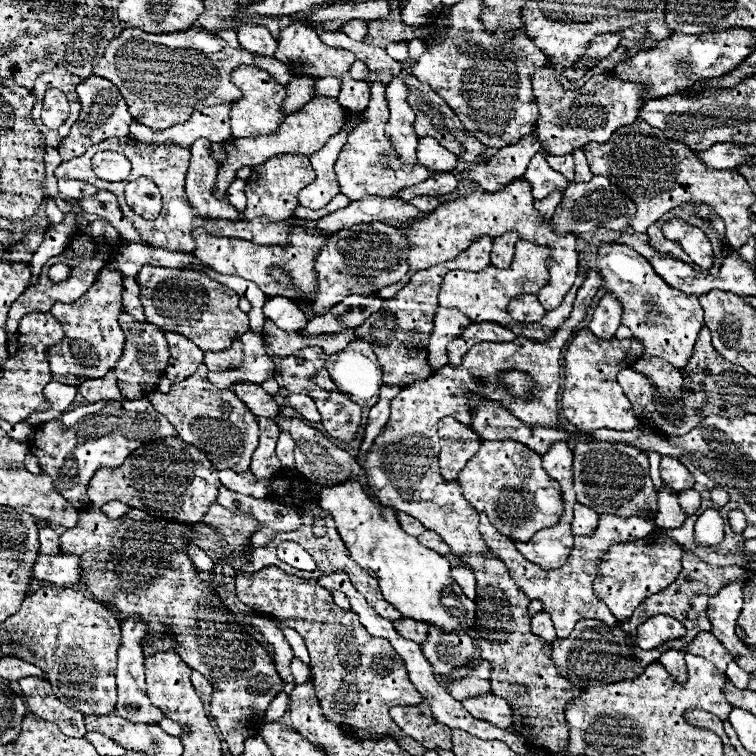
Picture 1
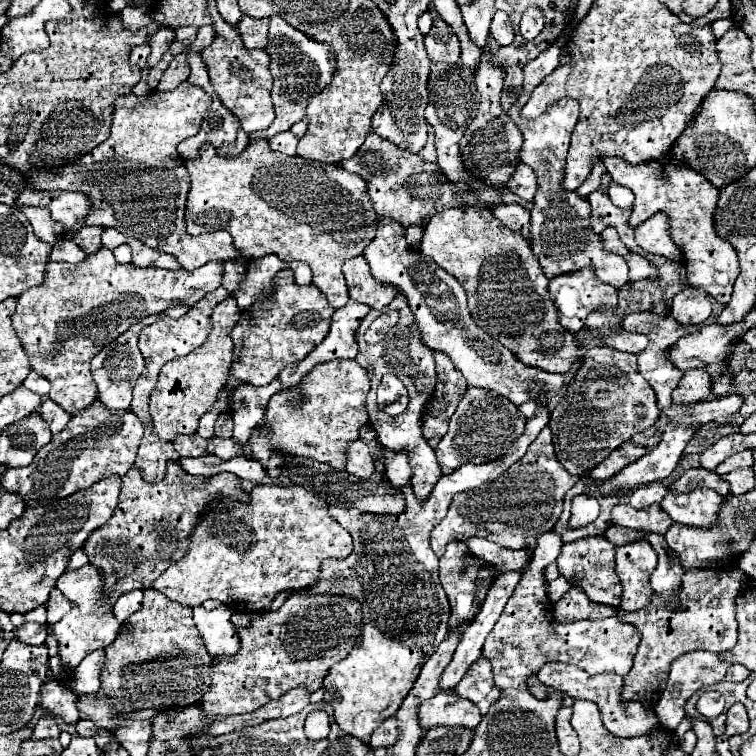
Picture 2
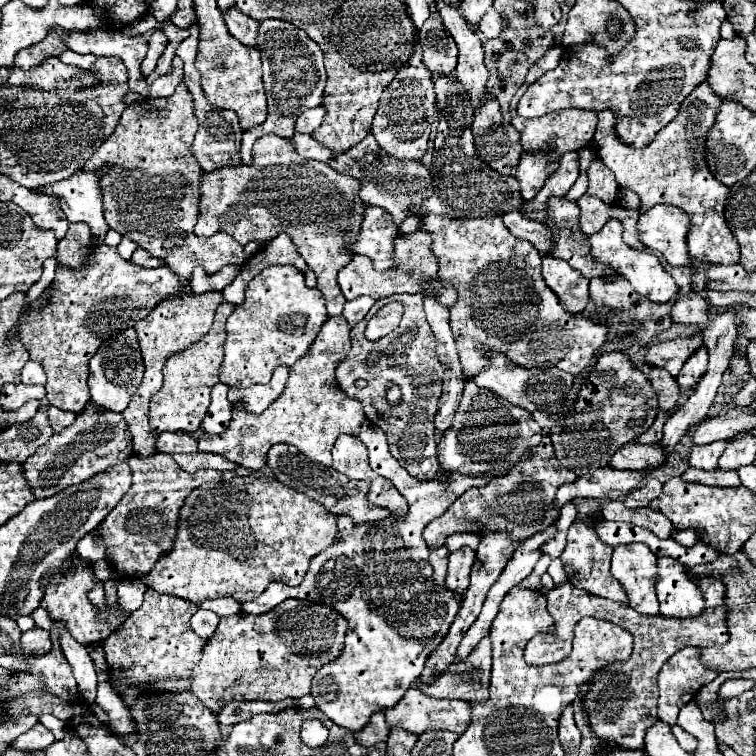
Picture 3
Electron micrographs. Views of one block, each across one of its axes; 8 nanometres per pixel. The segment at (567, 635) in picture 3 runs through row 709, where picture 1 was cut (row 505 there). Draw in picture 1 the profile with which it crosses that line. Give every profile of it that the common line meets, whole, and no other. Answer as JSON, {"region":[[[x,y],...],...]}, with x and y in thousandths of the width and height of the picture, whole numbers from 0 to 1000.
{"region":[[[762,582],[759,590],[759,648],[762,661],[791,680],[812,683],[849,683],[852,688],[865,688],[868,680],[868,648],[857,627],[854,598],[820,585],[802,582]]]}

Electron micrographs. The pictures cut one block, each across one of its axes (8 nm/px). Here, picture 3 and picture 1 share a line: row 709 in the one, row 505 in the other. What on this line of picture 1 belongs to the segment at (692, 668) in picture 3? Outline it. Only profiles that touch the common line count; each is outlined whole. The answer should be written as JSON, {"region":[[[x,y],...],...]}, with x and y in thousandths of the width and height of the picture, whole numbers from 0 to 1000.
{"region":[[[878,640],[870,648],[870,680],[868,680],[868,696],[873,698],[899,698],[907,688],[905,675],[897,667],[897,653]]]}

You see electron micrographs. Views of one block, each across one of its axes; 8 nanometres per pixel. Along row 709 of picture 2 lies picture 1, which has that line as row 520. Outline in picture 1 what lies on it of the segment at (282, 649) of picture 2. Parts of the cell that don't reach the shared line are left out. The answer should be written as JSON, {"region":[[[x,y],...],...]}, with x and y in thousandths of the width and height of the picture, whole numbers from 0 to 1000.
{"region":[[[286,664],[275,669],[275,677],[270,680],[267,690],[278,693],[296,709],[299,725],[307,735],[323,735],[323,730],[331,730],[331,712],[344,698],[341,688],[336,688],[333,683],[307,680],[302,672]]]}

